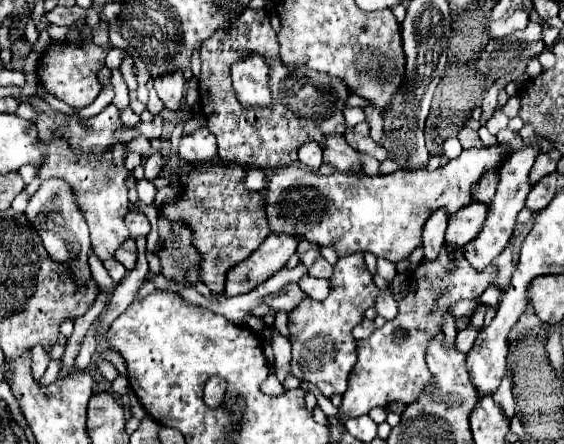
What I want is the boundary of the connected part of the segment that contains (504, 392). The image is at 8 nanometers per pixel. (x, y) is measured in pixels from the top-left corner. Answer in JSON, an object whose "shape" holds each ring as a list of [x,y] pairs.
{"shape":[[[505,374],[497,392],[493,394],[495,396],[495,402],[503,408],[503,412],[507,412],[507,416],[513,416],[515,414],[515,404],[513,404],[513,392],[511,392],[513,384],[511,384],[511,376]]]}

